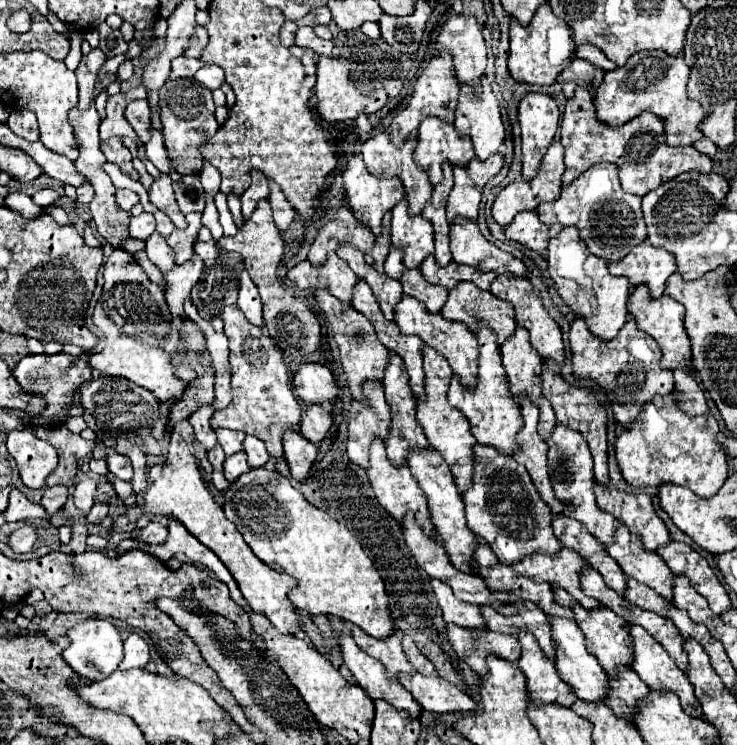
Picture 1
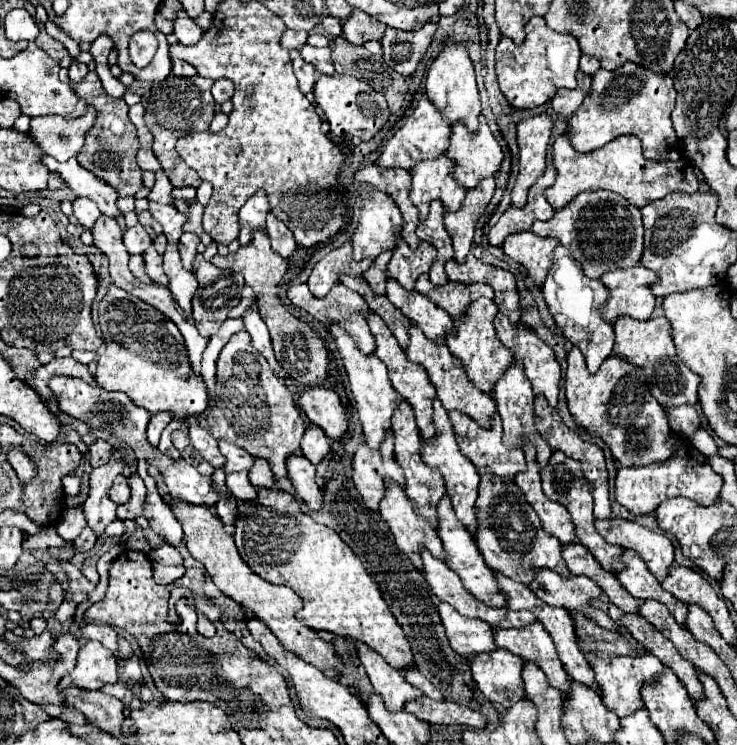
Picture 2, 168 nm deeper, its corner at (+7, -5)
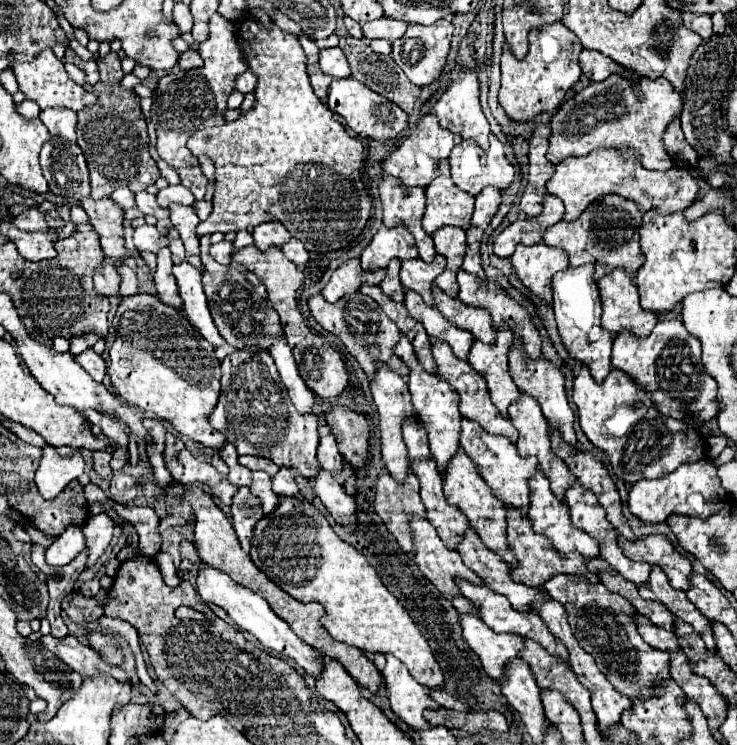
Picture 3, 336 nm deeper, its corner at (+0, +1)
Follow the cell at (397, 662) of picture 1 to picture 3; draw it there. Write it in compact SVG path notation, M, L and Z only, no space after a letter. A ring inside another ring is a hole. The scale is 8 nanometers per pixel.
M386 654L386 660L388 662L382 670L382 676L388 688L392 712L398 714L400 720L406 722L410 728L428 728L430 724L424 720L422 712L426 708L438 708L438 702L428 694L428 688L424 688L410 676L408 668L398 658Z

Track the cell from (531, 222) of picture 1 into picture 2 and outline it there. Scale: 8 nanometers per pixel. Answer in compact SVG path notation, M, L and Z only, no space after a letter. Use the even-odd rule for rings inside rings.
M523 232L523 234L513 234L511 238L505 238L501 248L509 258L525 266L529 278L533 278L535 286L541 288L551 268L553 250L557 244L559 242L555 242L555 238L539 238L531 232Z

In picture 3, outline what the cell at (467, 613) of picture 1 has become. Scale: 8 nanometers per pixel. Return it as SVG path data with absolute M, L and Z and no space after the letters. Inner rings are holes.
M458 614L458 620L462 626L462 636L482 660L484 672L490 678L498 680L502 676L502 666L508 660L516 658L522 650L522 638L510 634L496 634L486 624L482 624L480 616L474 614Z

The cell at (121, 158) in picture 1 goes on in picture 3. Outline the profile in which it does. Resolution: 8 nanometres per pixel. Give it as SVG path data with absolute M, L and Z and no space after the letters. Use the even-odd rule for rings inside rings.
M116 52L98 60L100 80L92 90L98 94L98 100L108 100L108 106L88 106L78 112L78 146L82 148L88 170L90 170L90 188L92 198L106 198L118 186L128 186L132 192L142 192L146 186L154 184L160 176L160 170L152 156L148 154L148 134L146 134L146 120L142 120L140 112L140 98L132 90L124 90L120 80L124 76L120 68L120 58ZM112 118L120 122L120 128L104 128L102 120Z

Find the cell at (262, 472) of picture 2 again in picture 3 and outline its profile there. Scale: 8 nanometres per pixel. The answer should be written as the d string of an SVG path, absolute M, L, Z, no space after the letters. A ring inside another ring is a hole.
M280 468L280 472L276 476L272 476L272 488L276 494L284 494L284 496L296 496L298 494L298 486L296 486L288 468Z

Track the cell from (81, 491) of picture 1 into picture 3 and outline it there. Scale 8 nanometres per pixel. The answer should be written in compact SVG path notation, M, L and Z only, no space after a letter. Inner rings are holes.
M66 528L66 532L62 532L62 536L58 536L54 544L46 550L46 562L54 568L60 568L68 564L78 552L82 552L84 546L86 542L82 528Z

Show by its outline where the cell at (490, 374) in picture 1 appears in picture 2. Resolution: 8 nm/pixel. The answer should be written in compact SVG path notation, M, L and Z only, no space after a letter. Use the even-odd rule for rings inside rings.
M451 410L451 412L449 412L449 420L451 420L451 424L453 424L455 438L457 438L457 444L459 444L461 454L467 456L467 458L475 464L475 468L477 468L479 472L489 472L489 474L499 476L503 482L513 482L513 480L515 480L515 474L527 470L523 450L507 450L507 448L503 446L499 416L495 416L493 428L479 428L479 424L477 424L475 420L467 418L465 414L459 414L457 410Z

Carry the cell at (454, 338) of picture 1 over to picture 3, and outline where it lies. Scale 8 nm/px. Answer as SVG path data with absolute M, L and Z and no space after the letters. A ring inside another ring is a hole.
M432 340L432 356L434 356L434 362L436 362L436 374L438 374L442 380L450 382L450 386L452 386L452 388L458 392L458 396L460 396L460 414L466 416L466 418L470 418L470 420L476 420L478 424L482 424L482 428L484 428L486 432L502 434L502 436L510 438L512 442L516 442L518 432L516 432L516 428L512 426L512 422L510 422L508 418L504 418L504 416L498 412L498 408L494 408L492 400L490 400L490 394L488 394L488 388L486 388L486 380L484 380L478 372L474 372L474 368L472 368L468 362L458 360L458 358L450 352L450 346L448 346L446 342L442 342L442 340Z

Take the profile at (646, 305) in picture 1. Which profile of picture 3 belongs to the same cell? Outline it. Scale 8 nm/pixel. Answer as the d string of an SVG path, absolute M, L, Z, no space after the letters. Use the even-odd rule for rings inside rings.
M676 318L660 320L650 336L640 338L634 332L618 332L612 350L612 368L630 374L638 384L646 386L654 404L664 416L682 420L694 428L718 414L716 382L702 368L700 342L688 334L684 324Z

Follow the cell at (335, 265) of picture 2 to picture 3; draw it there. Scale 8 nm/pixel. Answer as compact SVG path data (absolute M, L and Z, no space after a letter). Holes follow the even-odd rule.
M350 258L344 260L332 274L330 282L326 284L326 288L322 290L322 296L328 302L336 302L338 298L342 298L344 294L356 292L360 282L366 284L380 284L384 280L384 270L376 270L376 272L362 272L360 268L360 258Z

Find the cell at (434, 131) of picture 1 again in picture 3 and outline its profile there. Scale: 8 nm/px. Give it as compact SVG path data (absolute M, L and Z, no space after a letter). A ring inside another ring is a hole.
M440 160L438 170L440 176L426 188L426 212L422 226L428 234L442 226L460 226L466 230L474 212L474 198L450 180L448 160Z

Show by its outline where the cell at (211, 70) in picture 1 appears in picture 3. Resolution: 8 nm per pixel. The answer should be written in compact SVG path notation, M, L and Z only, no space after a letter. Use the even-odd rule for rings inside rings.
M244 72L242 76L238 76L238 80L236 80L236 86L234 86L238 92L242 92L242 94L248 94L248 92L252 92L254 88L256 88L256 76L252 74L252 72Z

